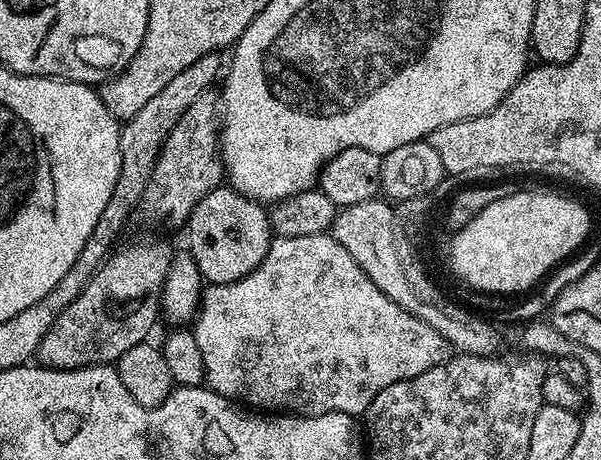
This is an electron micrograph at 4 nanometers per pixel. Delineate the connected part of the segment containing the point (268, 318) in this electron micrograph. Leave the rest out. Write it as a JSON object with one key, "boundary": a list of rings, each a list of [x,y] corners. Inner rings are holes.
{"boundary":[[[331,233],[313,236],[285,236],[272,238],[271,248],[265,257],[265,261],[261,261],[261,265],[257,265],[257,269],[253,269],[253,273],[249,273],[245,277],[241,277],[232,283],[217,283],[208,286],[206,290],[204,290],[201,296],[201,306],[197,312],[197,318],[193,323],[193,334],[197,341],[197,349],[201,349],[201,361],[205,361],[205,373],[207,374],[205,383],[208,388],[223,395],[226,399],[238,401],[240,404],[246,405],[251,409],[278,409],[280,412],[290,413],[293,416],[310,416],[329,413],[345,413],[352,417],[362,416],[363,412],[369,409],[373,397],[377,397],[377,393],[381,393],[381,389],[389,389],[389,385],[393,385],[397,381],[405,381],[409,377],[417,377],[421,373],[425,373],[429,369],[441,365],[449,358],[449,348],[445,341],[445,337],[441,337],[441,333],[437,333],[437,329],[425,325],[425,321],[421,321],[417,317],[410,315],[405,309],[401,309],[401,305],[389,301],[389,297],[385,297],[385,293],[381,293],[381,289],[377,289],[377,285],[373,285],[373,281],[369,281],[369,277],[363,272],[361,265],[357,265],[353,261],[353,257],[349,257],[347,250],[336,241],[334,234]]]}

